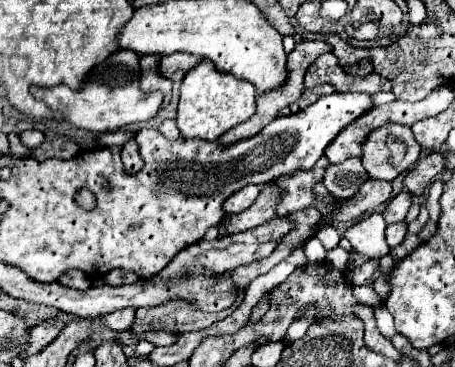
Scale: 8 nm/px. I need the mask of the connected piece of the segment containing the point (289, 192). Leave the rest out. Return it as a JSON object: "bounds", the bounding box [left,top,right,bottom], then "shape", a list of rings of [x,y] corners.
{"bounds":[272,157,336,213],"shape":[[[320,157],[312,169],[300,169],[292,175],[282,175],[276,181],[272,181],[272,185],[278,187],[282,193],[276,213],[294,213],[308,207],[316,207],[320,209],[320,213],[332,213],[336,205],[330,201],[322,201],[314,195],[314,185],[324,179],[324,171],[328,165],[330,161],[326,157]]]}

